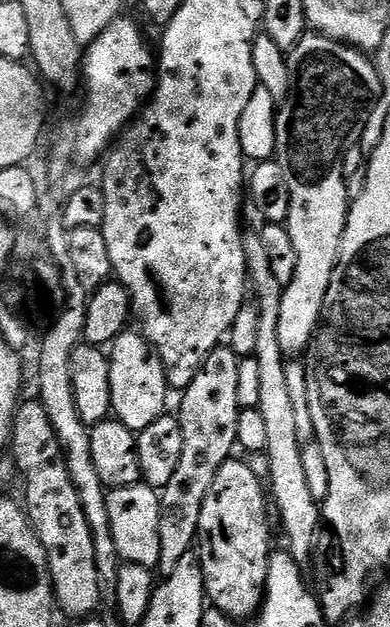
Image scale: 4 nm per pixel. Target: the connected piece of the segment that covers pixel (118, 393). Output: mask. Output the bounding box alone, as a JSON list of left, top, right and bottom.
[107,331,171,434]

